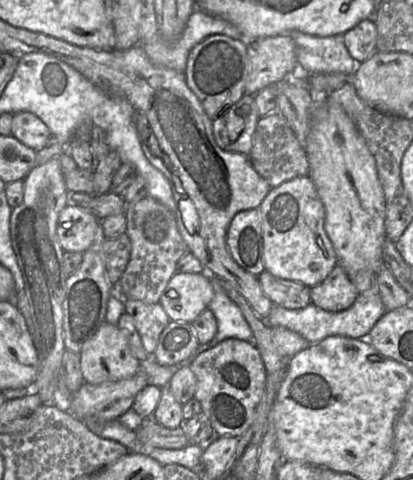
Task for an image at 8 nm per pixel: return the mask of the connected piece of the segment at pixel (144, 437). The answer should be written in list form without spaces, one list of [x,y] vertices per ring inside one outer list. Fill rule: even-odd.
[[[152,417],[143,419],[142,425],[135,432],[139,441],[149,447],[182,449],[190,444],[182,426],[169,429],[157,423]]]

